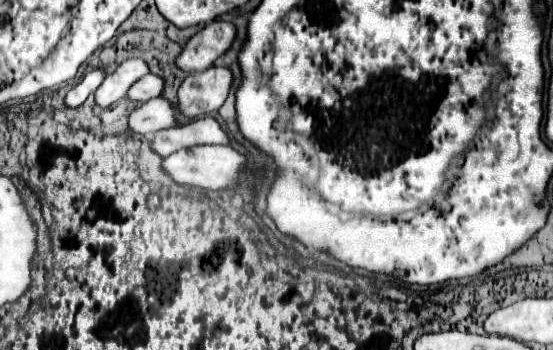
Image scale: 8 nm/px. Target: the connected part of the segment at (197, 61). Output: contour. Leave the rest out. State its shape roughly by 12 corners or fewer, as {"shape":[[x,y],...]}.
{"shape":[[210,22],[178,56],[184,72],[202,72],[230,50],[234,24]]}

